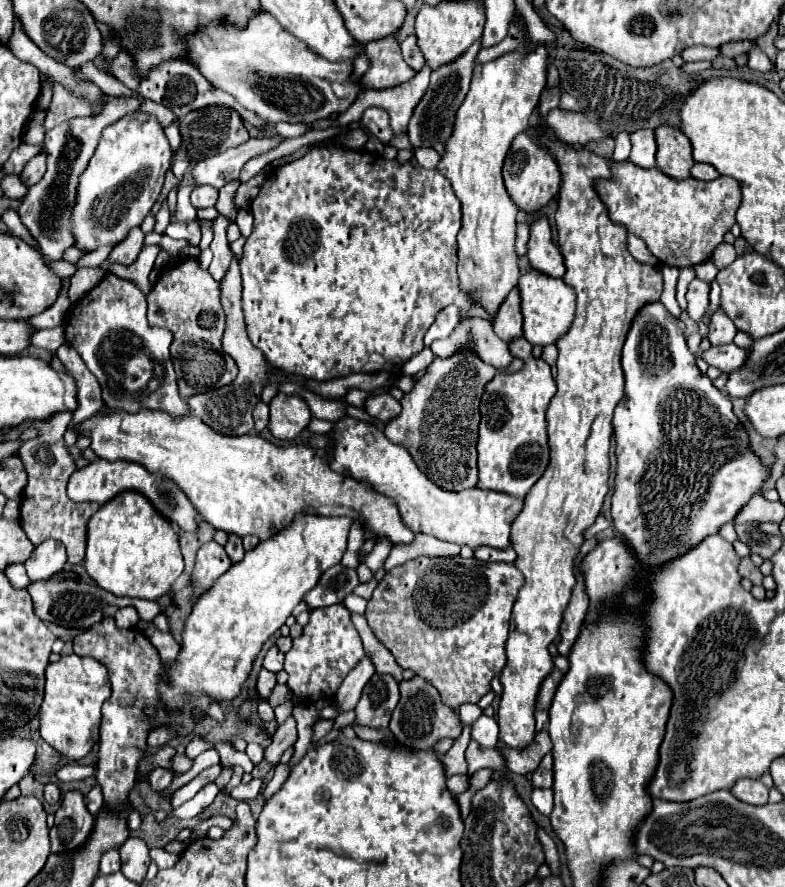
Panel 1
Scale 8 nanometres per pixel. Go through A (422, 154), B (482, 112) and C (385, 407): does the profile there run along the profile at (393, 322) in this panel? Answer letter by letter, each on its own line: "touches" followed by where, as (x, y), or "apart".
A: touches (425, 167)
B: touches (460, 225)
C: apart

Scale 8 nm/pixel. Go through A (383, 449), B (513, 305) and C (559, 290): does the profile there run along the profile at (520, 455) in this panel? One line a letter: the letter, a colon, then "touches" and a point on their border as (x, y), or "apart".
A: touches (500, 491)
B: touches (514, 339)
C: touches (527, 341)

